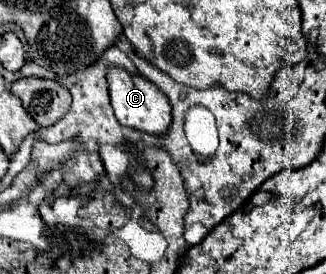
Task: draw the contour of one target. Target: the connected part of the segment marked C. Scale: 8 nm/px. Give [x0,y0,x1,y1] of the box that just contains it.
[109,68,173,136]

